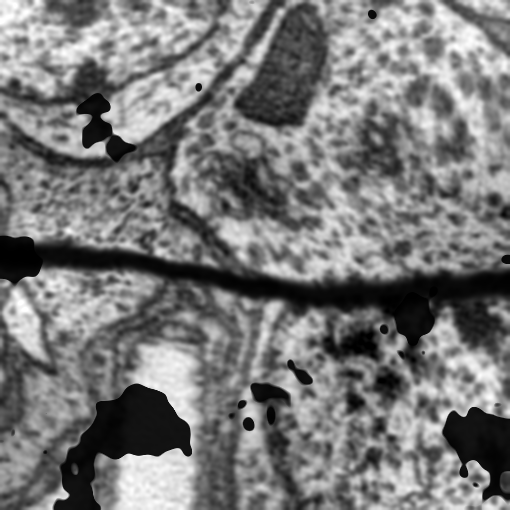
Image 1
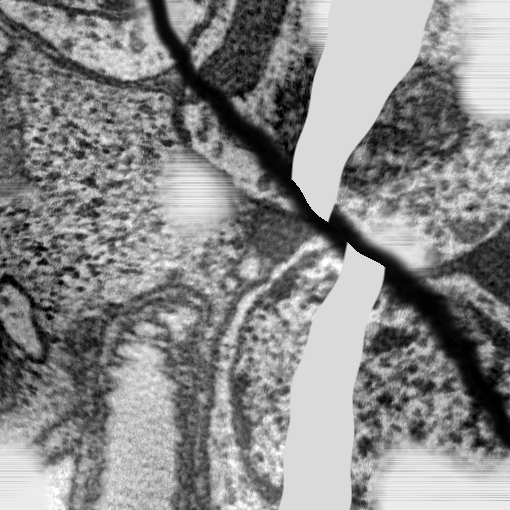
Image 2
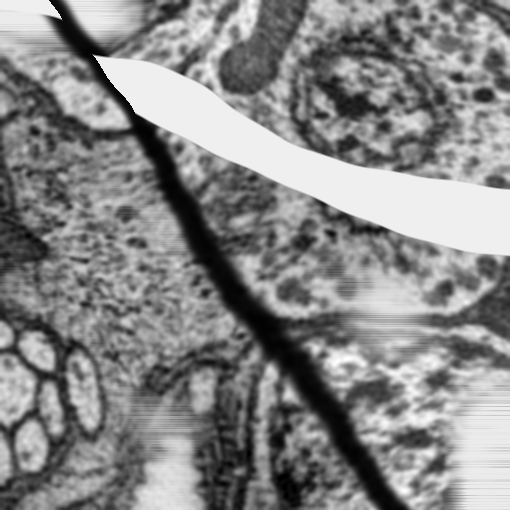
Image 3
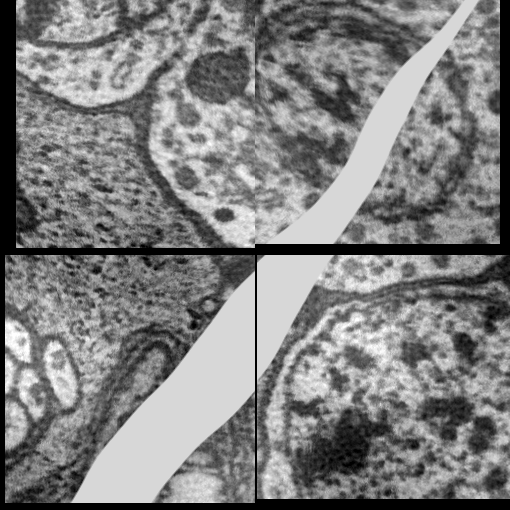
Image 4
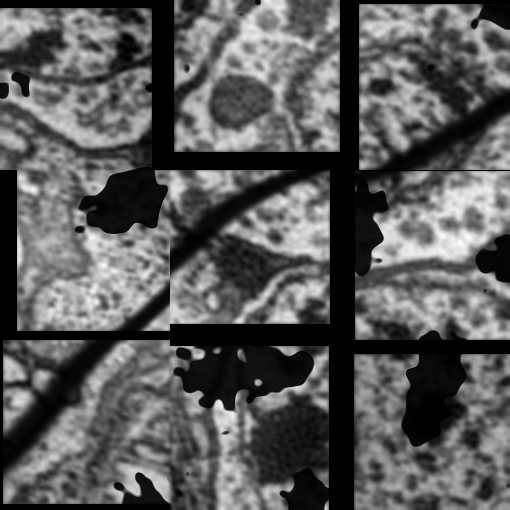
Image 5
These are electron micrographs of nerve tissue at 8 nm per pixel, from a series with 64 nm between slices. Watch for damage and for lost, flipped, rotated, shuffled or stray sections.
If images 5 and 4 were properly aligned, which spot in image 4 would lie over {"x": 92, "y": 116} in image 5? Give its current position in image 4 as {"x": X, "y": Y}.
{"x": 88, "y": 74}

